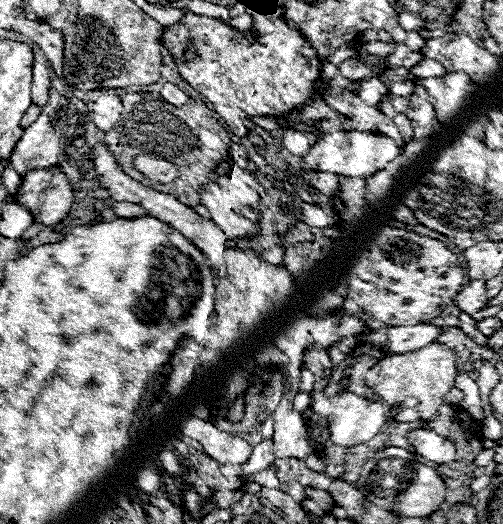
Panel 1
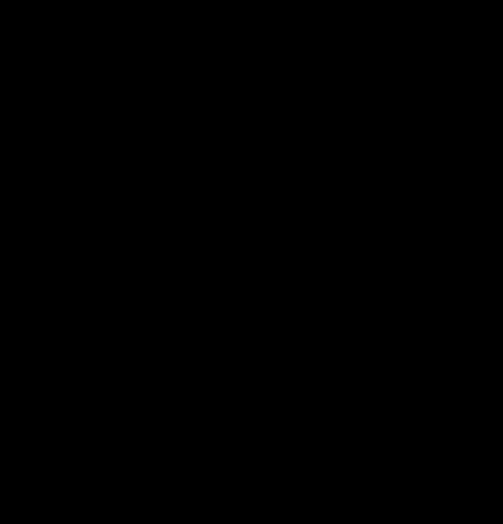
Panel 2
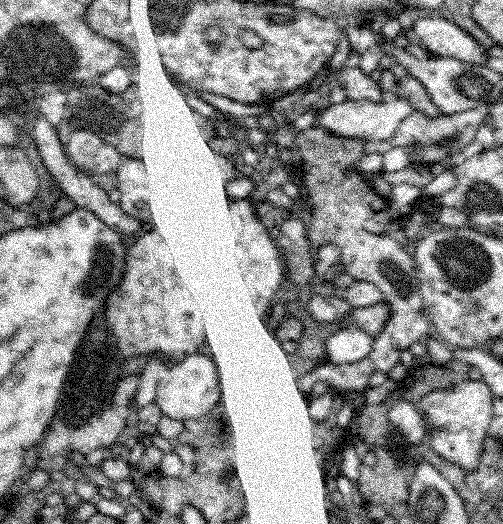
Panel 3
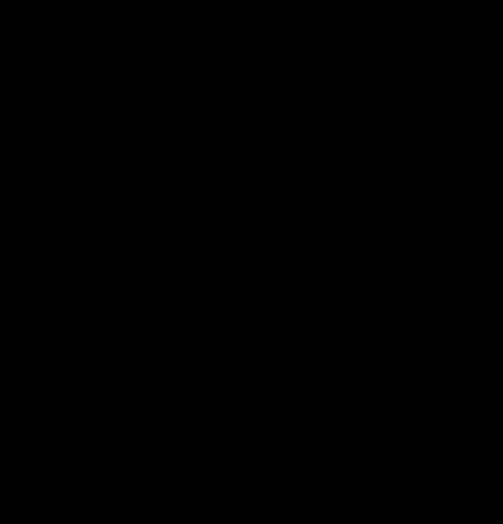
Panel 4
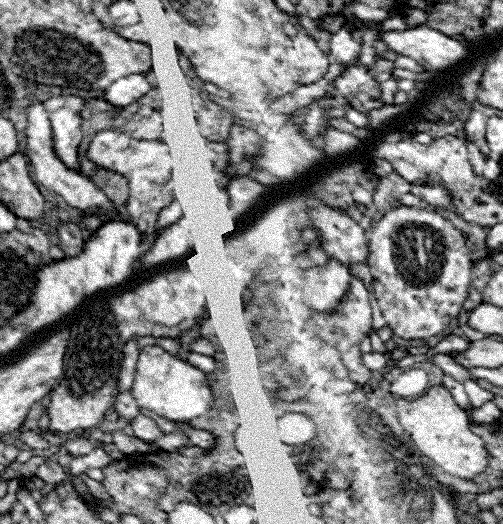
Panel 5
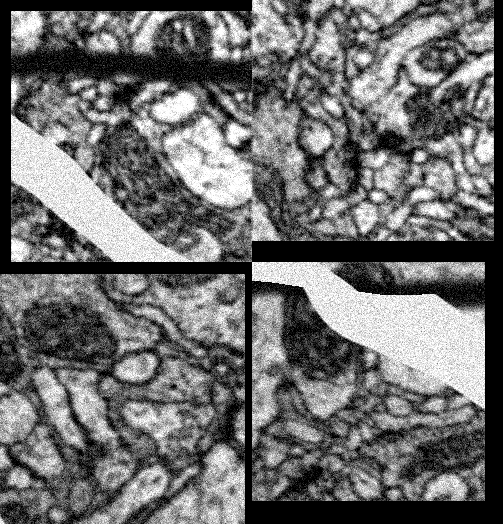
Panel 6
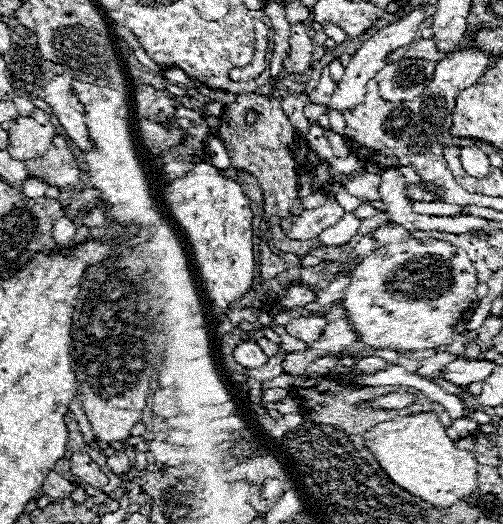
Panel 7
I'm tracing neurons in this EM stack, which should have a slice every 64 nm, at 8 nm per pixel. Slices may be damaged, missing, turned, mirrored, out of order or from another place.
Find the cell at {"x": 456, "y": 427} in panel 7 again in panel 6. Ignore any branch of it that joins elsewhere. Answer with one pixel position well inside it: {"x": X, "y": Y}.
{"x": 236, "y": 135}

